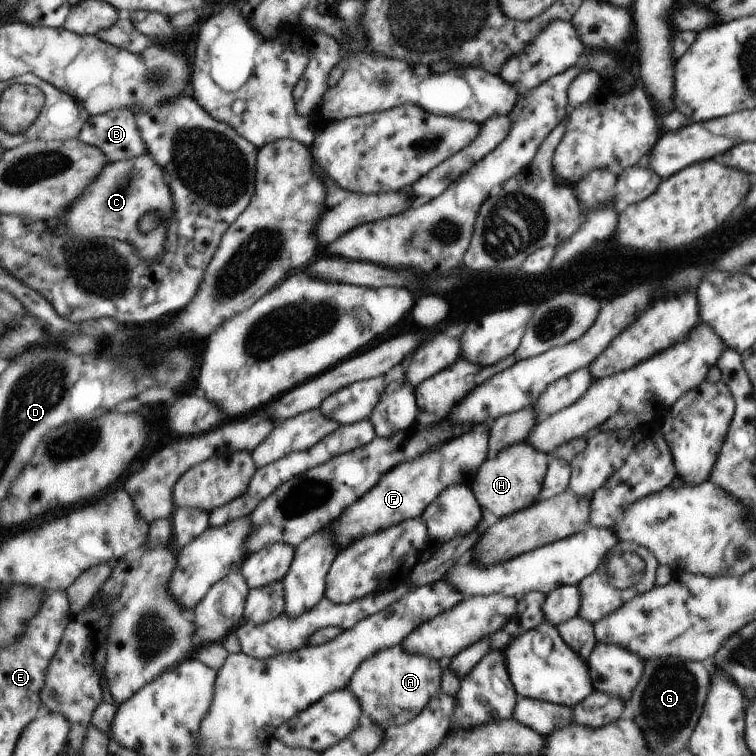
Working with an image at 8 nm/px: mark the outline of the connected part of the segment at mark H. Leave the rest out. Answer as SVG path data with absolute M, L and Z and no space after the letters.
M517 443L500 450L493 458L483 461L470 489L487 512L491 512L498 519L507 517L535 502L545 480L545 466L549 466L545 460L545 453L536 451L529 443Z

